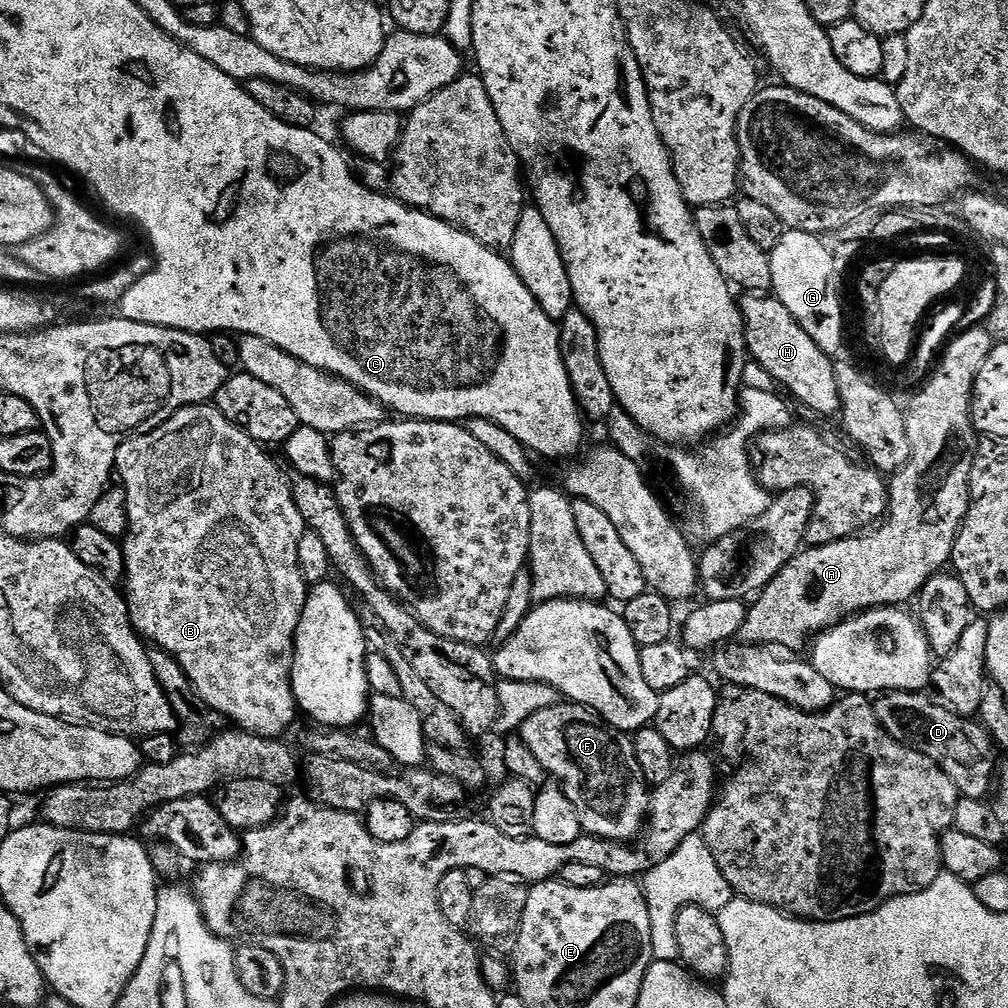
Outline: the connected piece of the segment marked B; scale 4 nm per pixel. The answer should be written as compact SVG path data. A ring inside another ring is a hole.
M211 403L192 404L189 408L183 408L173 414L171 418L162 426L158 426L152 432L147 432L141 436L129 436L125 444L118 450L116 455L116 468L122 472L125 479L123 484L126 494L128 495L128 532L122 537L122 547L124 549L124 574L126 577L126 585L128 584L128 592L126 588L126 607L128 616L132 620L132 629L136 631L137 636L143 638L149 645L161 648L163 651L169 652L173 658L182 666L186 677L193 684L194 690L209 704L214 710L221 713L225 721L232 720L237 729L253 732L255 736L270 736L273 738L283 737L284 731L295 722L298 717L298 709L296 707L296 699L292 693L292 659L296 653L296 631L298 630L298 622L300 615L304 609L304 603L310 591L310 585L305 580L300 563L298 562L298 541L301 540L302 534L306 531L304 527L304 519L302 514L298 514L298 506L294 504L294 494L292 493L292 480L289 477L284 477L284 472L267 456L265 445L259 444L254 438L250 438L237 424L232 424L220 413Z

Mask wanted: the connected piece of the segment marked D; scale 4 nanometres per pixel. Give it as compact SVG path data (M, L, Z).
M899 690L877 695L880 697L875 697L874 707L878 722L898 742L926 754L926 758L930 758L952 779L961 796L985 799L989 795L990 782L982 774L991 772L996 755L992 737L979 719L960 716L943 699L926 693L924 690Z

